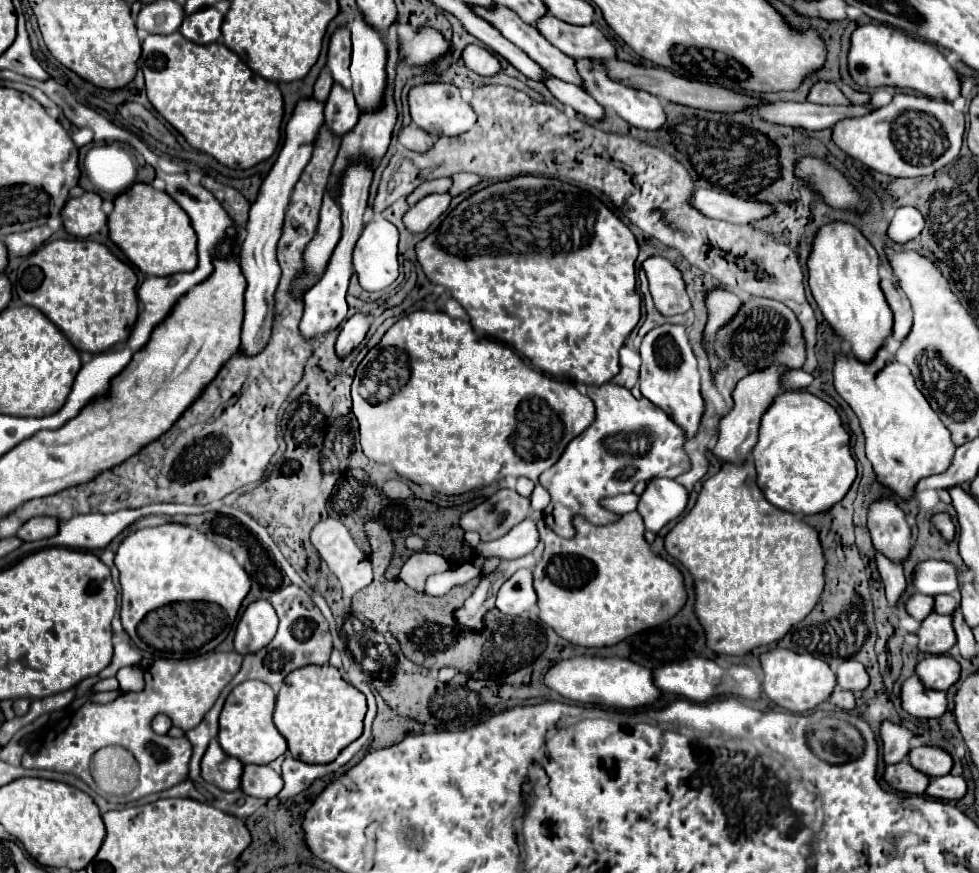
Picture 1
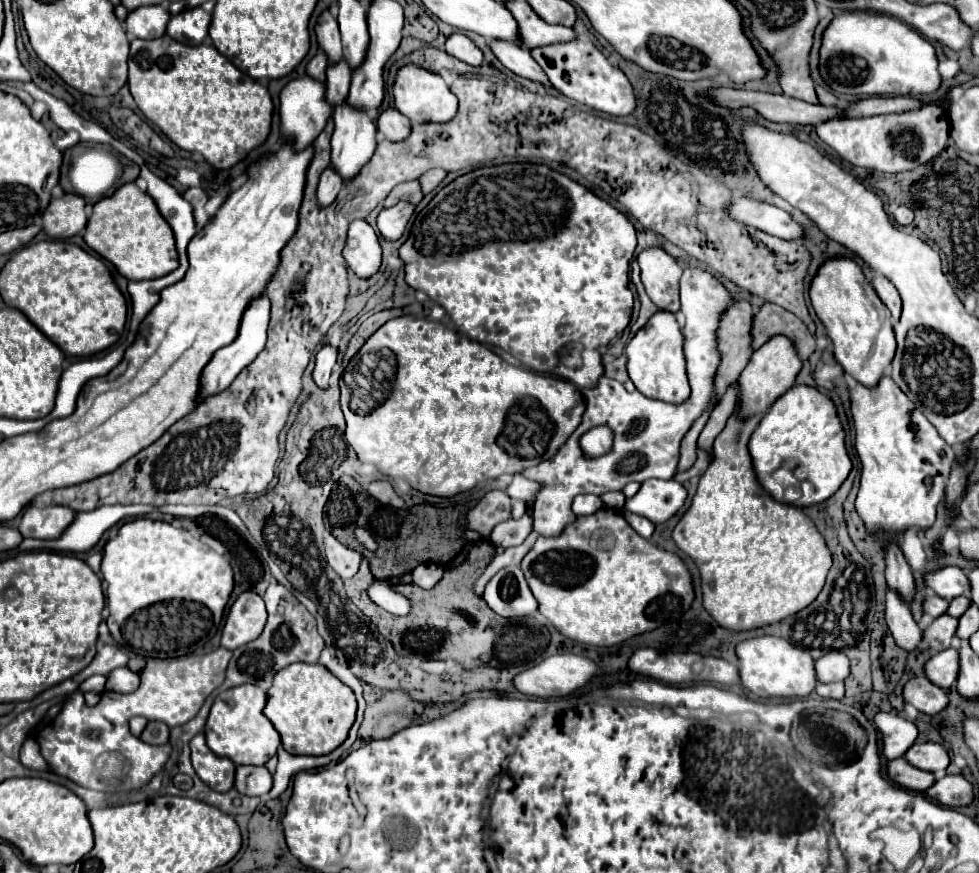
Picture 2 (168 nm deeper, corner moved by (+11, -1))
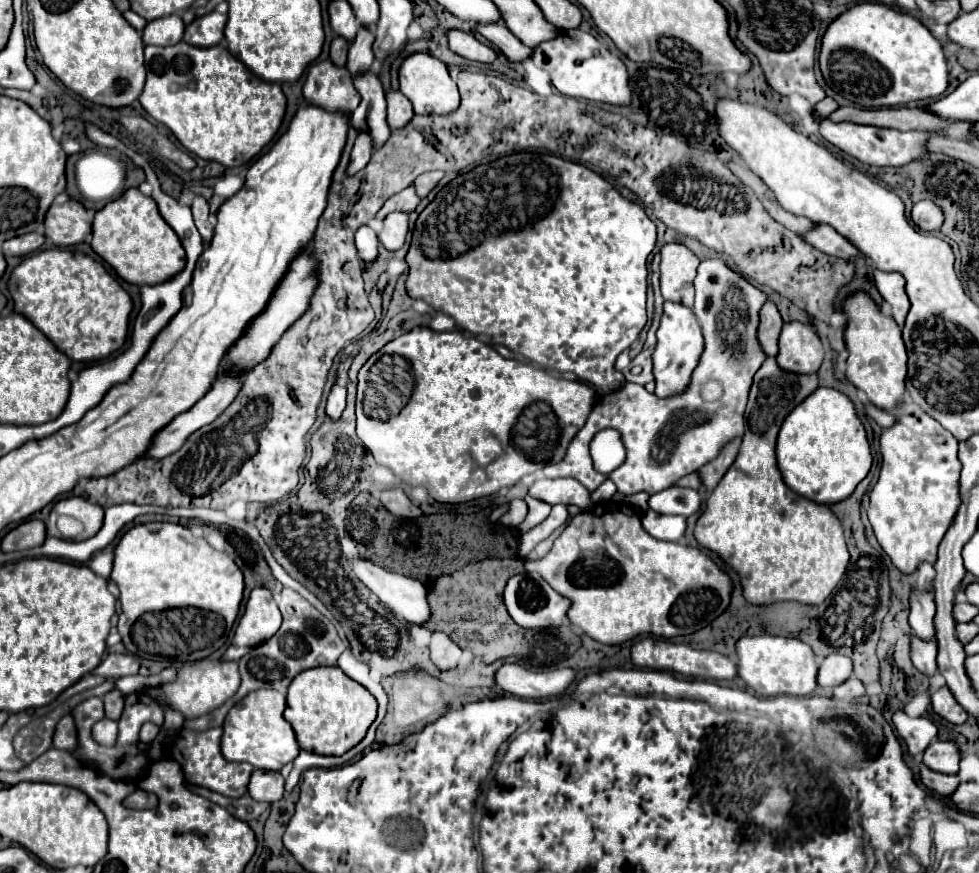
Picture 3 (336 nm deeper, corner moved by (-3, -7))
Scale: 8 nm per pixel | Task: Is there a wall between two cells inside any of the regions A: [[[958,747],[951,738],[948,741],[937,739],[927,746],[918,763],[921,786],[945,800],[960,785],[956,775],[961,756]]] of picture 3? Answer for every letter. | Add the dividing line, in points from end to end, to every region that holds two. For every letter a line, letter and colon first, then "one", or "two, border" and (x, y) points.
A: two, border (920, 761), (928, 768), (955, 775)

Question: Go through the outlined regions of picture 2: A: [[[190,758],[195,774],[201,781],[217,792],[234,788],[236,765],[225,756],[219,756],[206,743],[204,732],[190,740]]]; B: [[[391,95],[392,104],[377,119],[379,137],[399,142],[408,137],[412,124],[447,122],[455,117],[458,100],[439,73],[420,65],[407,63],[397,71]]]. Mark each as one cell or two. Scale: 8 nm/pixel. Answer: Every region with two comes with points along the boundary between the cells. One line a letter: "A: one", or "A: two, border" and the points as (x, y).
A: one
B: two, border (392, 103), (402, 113), (412, 123)

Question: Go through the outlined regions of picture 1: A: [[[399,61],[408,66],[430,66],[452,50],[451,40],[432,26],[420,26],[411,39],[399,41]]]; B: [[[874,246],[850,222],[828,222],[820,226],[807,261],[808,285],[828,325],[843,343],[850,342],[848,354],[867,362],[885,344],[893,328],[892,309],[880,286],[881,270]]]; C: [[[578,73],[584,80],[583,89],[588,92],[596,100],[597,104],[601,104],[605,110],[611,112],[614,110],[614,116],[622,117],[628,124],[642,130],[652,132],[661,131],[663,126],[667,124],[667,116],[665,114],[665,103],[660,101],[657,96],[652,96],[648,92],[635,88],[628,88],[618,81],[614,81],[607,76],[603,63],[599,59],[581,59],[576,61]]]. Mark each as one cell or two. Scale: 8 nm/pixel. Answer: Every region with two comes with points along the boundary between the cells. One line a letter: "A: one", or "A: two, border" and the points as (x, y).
A: one
B: one
C: one

